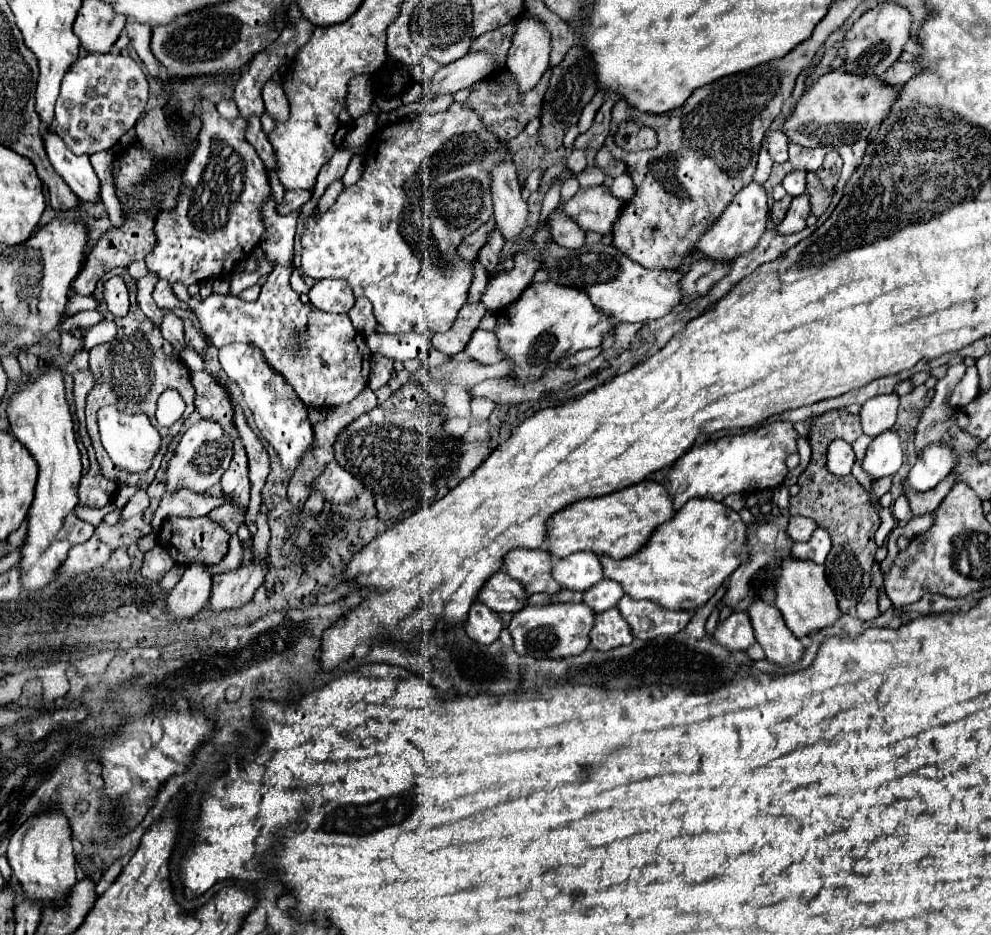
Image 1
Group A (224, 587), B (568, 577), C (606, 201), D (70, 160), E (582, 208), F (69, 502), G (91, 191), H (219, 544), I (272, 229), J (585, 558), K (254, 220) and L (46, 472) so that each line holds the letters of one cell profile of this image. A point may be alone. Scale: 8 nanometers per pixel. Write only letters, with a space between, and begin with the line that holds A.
A
B J
C E
D G
F L
H
I
K

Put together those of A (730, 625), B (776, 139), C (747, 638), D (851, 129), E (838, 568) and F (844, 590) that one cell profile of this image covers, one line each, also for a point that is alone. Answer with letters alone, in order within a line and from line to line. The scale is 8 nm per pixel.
A C
B
D
E F

